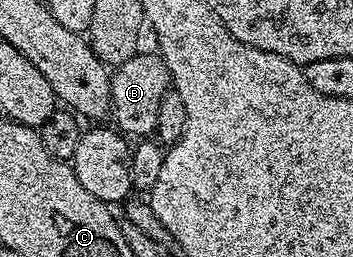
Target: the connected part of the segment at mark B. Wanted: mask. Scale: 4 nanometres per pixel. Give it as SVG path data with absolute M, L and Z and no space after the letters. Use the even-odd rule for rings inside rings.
M139 51L128 58L128 62L117 65L110 78L110 112L114 116L113 123L117 131L130 138L150 138L155 135L154 127L160 102L172 88L166 63L161 56L150 52Z

